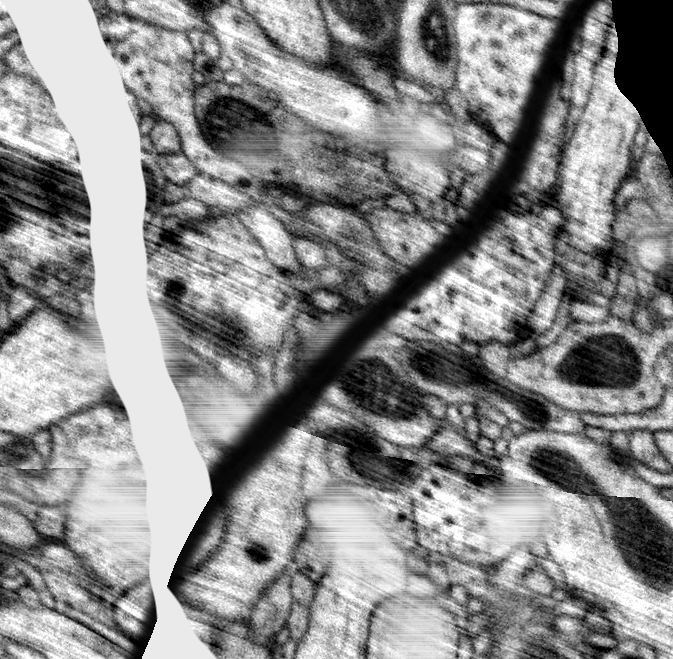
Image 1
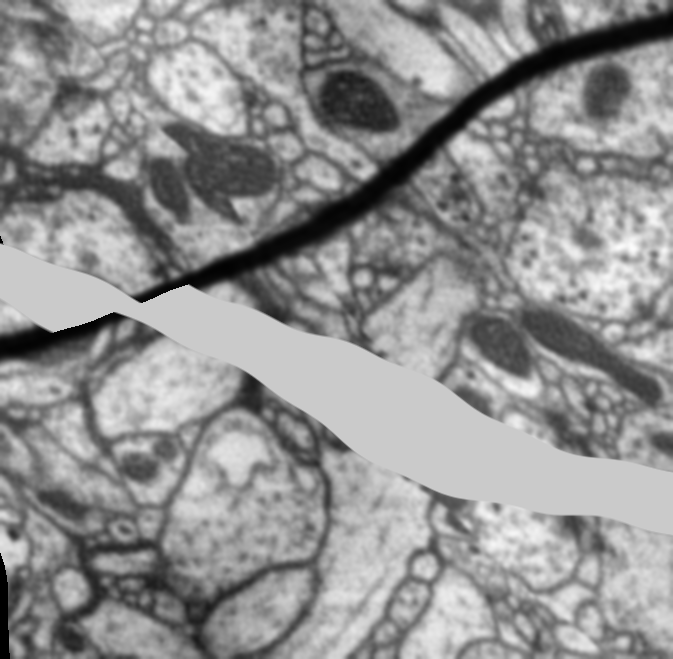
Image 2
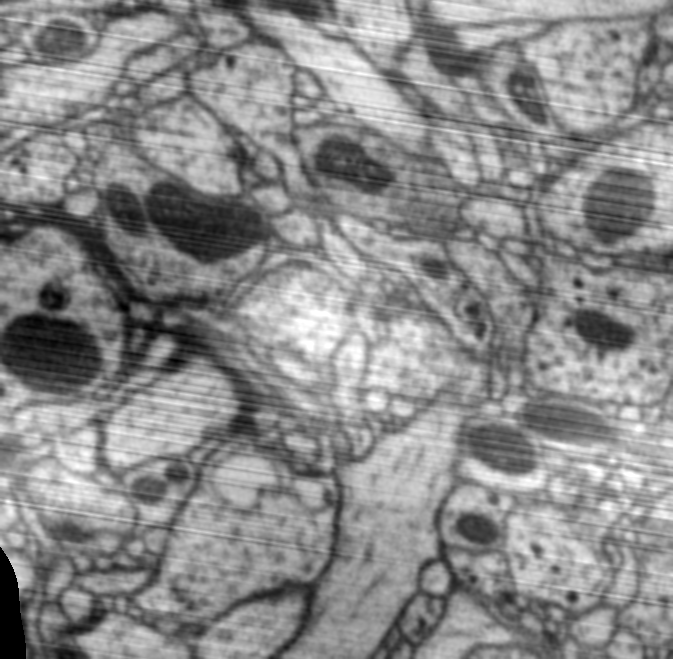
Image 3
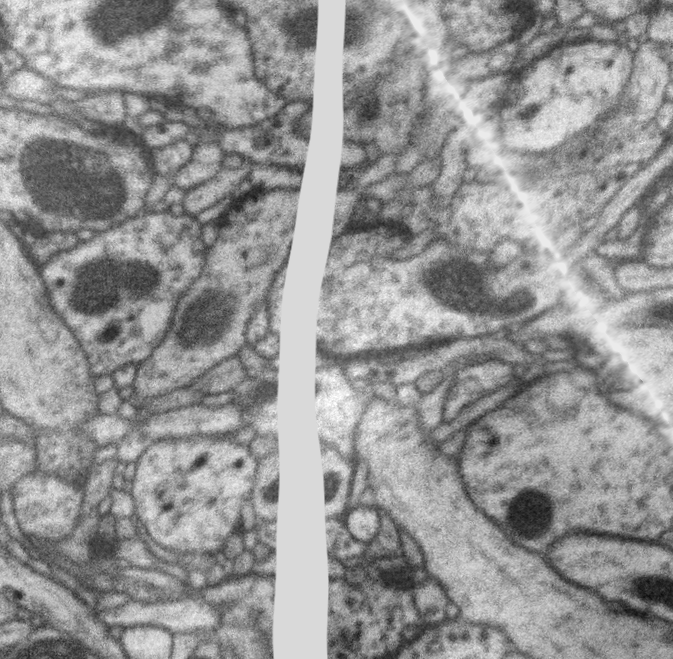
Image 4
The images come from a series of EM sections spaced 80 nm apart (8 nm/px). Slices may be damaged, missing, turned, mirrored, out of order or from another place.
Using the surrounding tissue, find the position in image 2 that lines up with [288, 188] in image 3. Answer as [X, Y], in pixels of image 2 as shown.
[301, 132]

